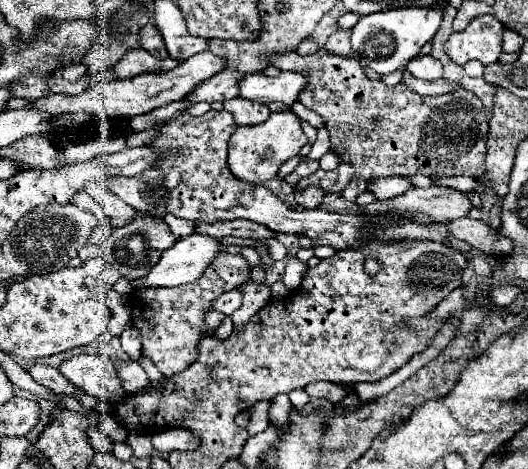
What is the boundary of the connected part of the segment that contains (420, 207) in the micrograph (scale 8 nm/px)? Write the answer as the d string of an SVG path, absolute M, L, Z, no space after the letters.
M433 185L429 189L409 189L407 193L387 201L373 201L371 205L361 209L365 215L385 213L389 209L395 209L399 213L419 211L435 221L449 221L449 219L467 217L469 211L473 209L473 203L467 193Z

